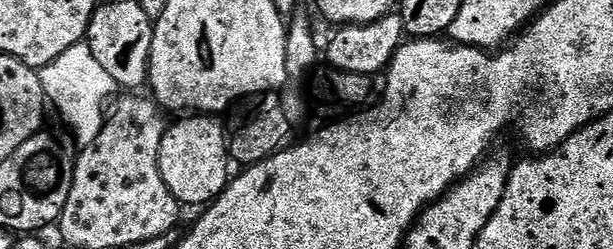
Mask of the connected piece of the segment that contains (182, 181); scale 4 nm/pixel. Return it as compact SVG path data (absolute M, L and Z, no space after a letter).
M194 113L191 116L191 119L180 120L175 127L174 124L167 126L158 150L158 168L164 185L177 197L179 204L202 203L201 205L209 205L226 188L232 175L231 164L228 162L228 131L226 135L225 129L214 120L217 118L211 117L209 114Z

